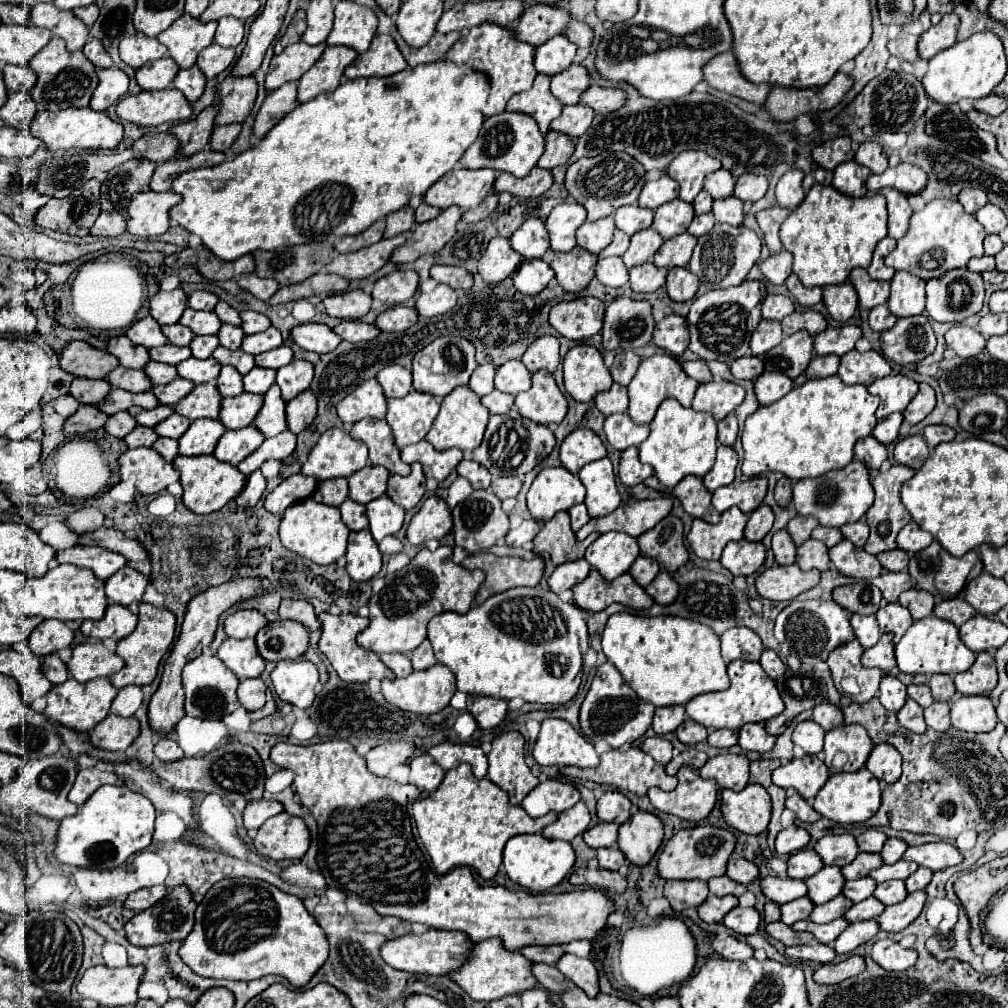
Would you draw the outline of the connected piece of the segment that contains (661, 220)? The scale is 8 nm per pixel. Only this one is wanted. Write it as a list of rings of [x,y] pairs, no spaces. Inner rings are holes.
[[[676,198],[676,200],[672,200],[672,202],[662,204],[662,206],[656,210],[652,228],[658,230],[658,232],[668,240],[668,238],[672,238],[672,236],[678,236],[678,234],[686,232],[688,226],[690,226],[690,222],[692,222],[692,218],[694,218],[694,208],[692,208],[692,204],[682,202],[680,198]]]

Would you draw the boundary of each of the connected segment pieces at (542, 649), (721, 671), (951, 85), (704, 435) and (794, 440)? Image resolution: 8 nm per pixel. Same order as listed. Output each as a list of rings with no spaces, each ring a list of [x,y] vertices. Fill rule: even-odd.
[[[540,586],[536,588],[510,588],[502,594],[494,594],[488,598],[484,604],[474,604],[466,614],[456,614],[456,612],[442,612],[434,616],[428,624],[428,640],[432,642],[434,656],[440,664],[446,664],[458,680],[458,690],[474,696],[492,696],[492,698],[502,698],[502,700],[512,700],[520,696],[524,702],[538,702],[538,704],[566,704],[572,700],[572,696],[578,692],[580,686],[580,672],[582,672],[582,650],[580,650],[580,636],[586,634],[586,620],[582,618],[582,612],[574,604],[562,602],[554,592],[542,590]]]
[[[612,614],[602,634],[606,658],[620,670],[626,684],[654,706],[686,704],[698,694],[730,686],[726,664],[720,656],[720,638],[706,626],[678,616]]]
[[[992,32],[972,34],[964,42],[956,42],[952,48],[942,50],[928,62],[928,72],[922,78],[922,86],[930,100],[938,104],[954,104],[960,100],[984,98],[994,86],[1002,82],[1006,74],[1006,56],[1000,38]]]
[[[668,398],[660,404],[650,422],[650,436],[640,444],[640,462],[654,468],[656,478],[664,486],[676,486],[684,476],[704,476],[716,460],[716,420],[706,412],[684,408],[678,400]]]
[[[838,376],[808,380],[802,386],[792,388],[778,402],[770,406],[760,406],[754,414],[746,418],[746,426],[742,432],[742,444],[744,444],[742,474],[754,478],[764,472],[780,472],[786,478],[802,480],[802,478],[820,478],[830,470],[842,470],[846,464],[852,462],[856,440],[872,434],[876,426],[876,416],[874,416],[876,408],[878,408],[878,398],[872,396],[862,384],[848,386]]]

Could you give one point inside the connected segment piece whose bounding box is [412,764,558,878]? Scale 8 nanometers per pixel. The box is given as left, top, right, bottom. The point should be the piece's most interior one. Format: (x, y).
(466, 822)

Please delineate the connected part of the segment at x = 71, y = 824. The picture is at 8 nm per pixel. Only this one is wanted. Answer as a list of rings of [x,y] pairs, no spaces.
[[[100,786],[78,810],[78,814],[60,822],[54,856],[62,864],[78,868],[118,868],[132,854],[152,844],[156,810],[152,802],[128,786]]]

